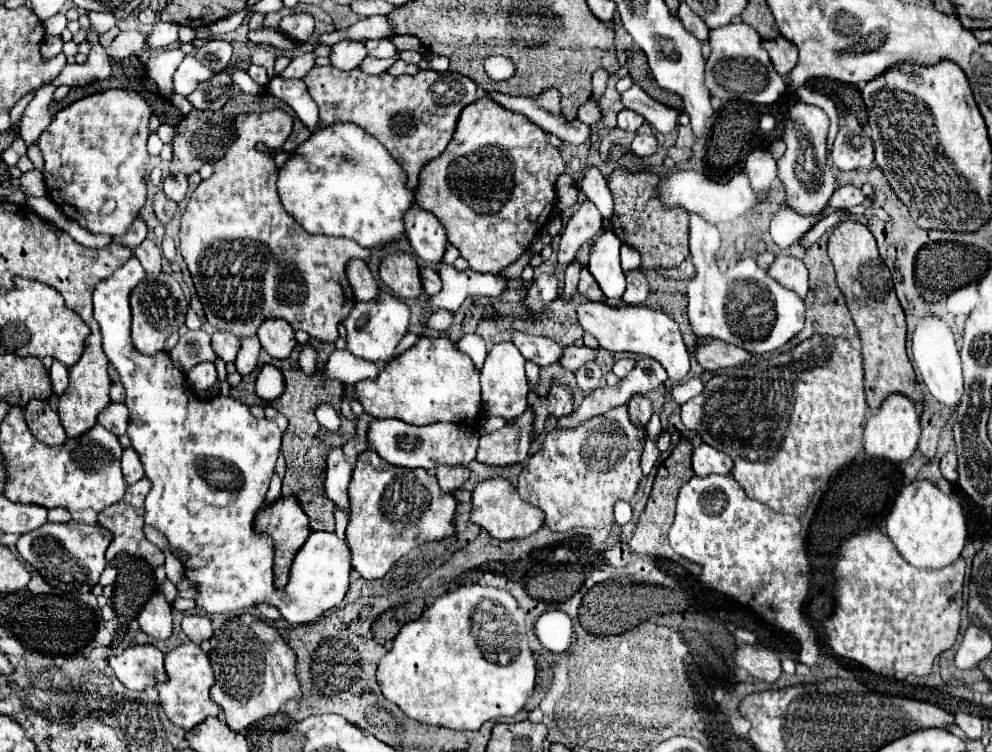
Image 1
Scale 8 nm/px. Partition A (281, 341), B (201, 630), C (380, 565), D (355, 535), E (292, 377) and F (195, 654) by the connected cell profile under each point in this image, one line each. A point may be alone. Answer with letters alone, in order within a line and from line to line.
A
B
C D
E
F

